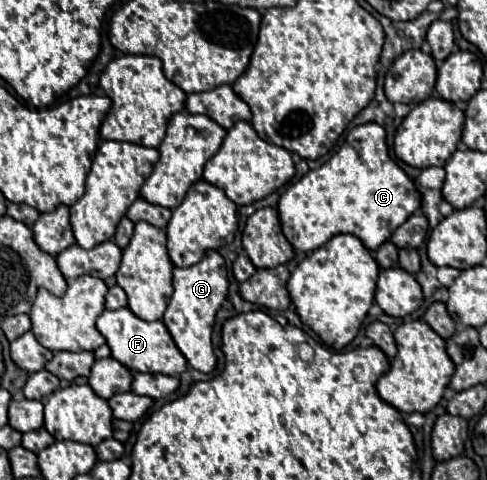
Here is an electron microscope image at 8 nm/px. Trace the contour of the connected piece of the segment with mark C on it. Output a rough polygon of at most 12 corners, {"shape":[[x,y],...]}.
{"shape":[[384,127],[350,129],[282,193],[286,239],[314,251],[352,233],[376,251],[422,195]]}

